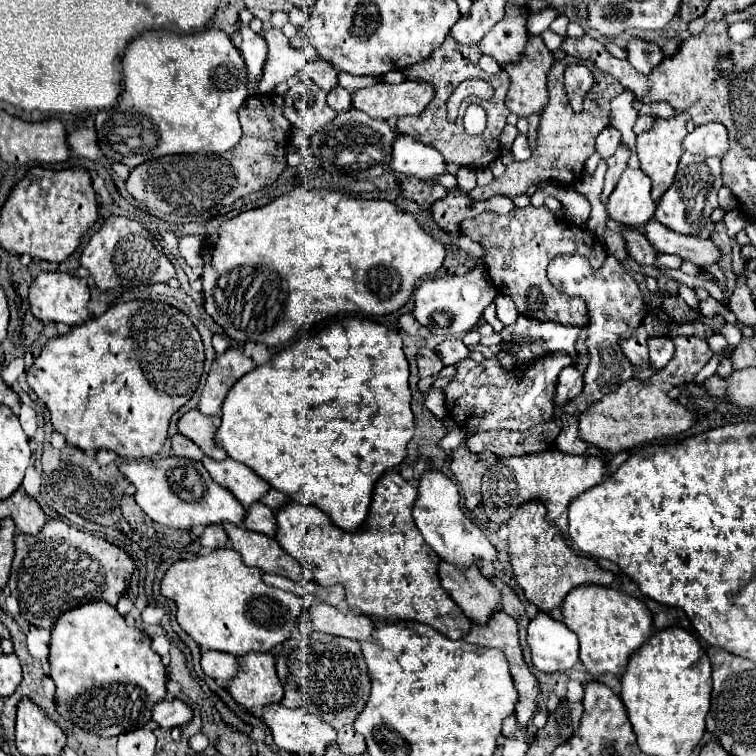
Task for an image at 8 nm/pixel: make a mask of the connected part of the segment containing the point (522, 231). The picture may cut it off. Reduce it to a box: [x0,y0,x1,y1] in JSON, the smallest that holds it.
[460,205,606,327]

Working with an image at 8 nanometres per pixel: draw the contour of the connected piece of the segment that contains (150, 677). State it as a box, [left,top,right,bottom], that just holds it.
[48,601,166,737]

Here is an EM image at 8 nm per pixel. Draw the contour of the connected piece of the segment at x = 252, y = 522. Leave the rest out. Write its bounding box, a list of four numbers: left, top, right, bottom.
[244,501,276,537]

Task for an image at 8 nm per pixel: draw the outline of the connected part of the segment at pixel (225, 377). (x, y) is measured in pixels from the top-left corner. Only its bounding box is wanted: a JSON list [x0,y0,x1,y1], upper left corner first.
[198,347,256,415]

